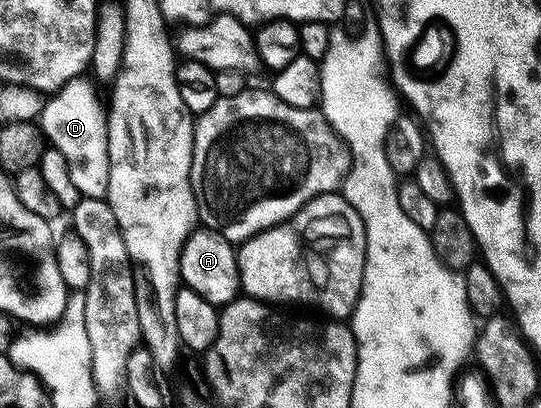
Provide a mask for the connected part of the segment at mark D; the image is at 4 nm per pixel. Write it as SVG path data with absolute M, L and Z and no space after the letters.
M78 77L65 84L52 97L44 100L39 116L39 130L48 146L61 153L75 181L75 189L86 199L105 199L109 184L109 154L107 153L107 113L97 101L94 84Z

